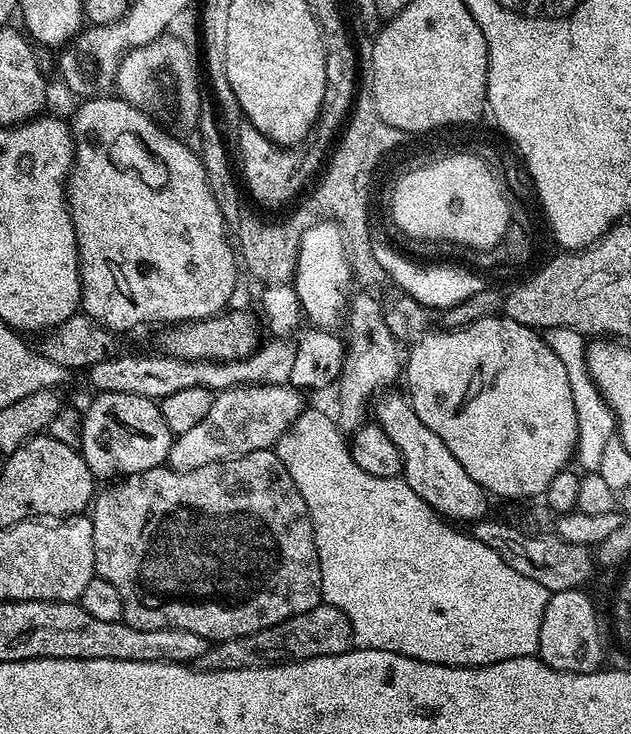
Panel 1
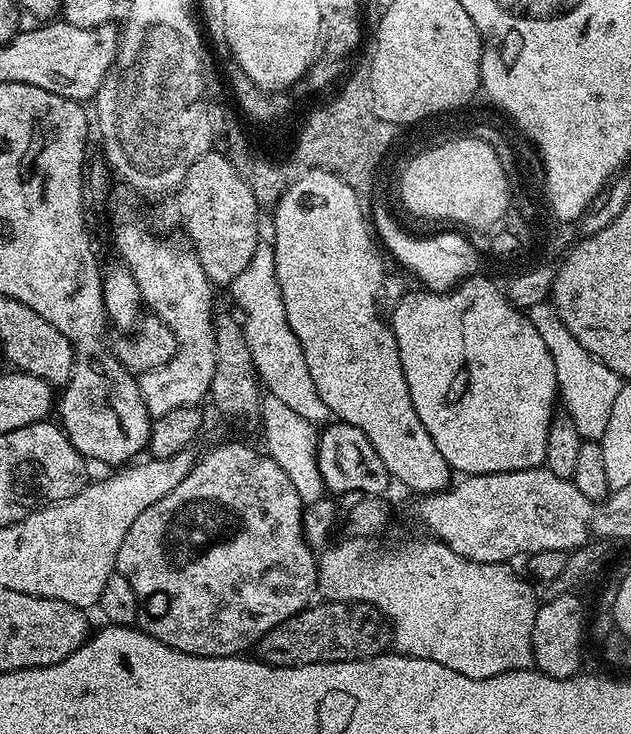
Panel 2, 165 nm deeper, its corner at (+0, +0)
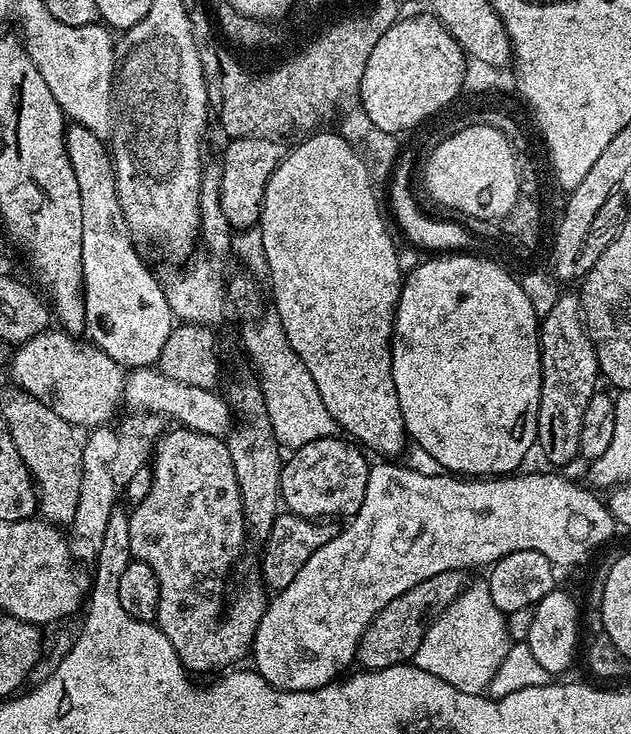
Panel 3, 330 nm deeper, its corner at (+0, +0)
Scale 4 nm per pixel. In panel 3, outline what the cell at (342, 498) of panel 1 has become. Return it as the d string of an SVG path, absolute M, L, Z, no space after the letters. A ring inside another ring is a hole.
M469 583L454 603L429 624L416 651L415 665L442 682L450 682L454 690L479 696L488 692L491 679L502 665L510 647L508 621L502 610L494 606L487 583Z

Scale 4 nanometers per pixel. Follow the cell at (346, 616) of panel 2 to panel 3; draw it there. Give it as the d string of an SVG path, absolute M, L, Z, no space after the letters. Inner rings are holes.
M451 568L442 574L434 574L434 578L418 582L406 594L394 598L390 606L386 606L366 626L360 644L356 647L355 663L361 669L389 668L395 664L407 664L415 661L418 646L422 646L422 638L429 624L437 620L454 601L460 597L466 587L465 573Z

